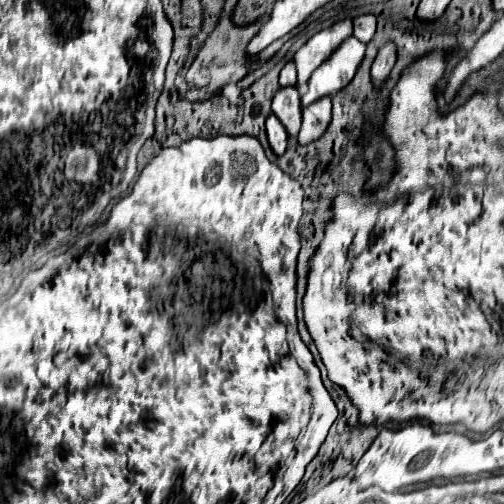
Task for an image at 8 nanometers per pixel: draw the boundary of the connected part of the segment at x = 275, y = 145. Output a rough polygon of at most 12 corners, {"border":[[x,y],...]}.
{"border":[[274,114],[266,120],[268,142],[282,156],[288,146],[288,132]]}

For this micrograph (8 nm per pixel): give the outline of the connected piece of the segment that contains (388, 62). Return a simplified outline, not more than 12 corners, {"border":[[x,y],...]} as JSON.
{"border":[[388,40],[372,64],[372,82],[380,86],[396,62],[396,44]]}

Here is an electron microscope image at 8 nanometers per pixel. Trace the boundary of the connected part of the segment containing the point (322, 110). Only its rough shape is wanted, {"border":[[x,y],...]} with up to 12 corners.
{"border":[[330,98],[302,110],[298,142],[302,146],[324,134],[330,124]]}

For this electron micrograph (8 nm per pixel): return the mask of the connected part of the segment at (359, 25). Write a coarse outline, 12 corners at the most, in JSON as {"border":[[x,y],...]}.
{"border":[[354,18],[354,36],[364,44],[372,40],[376,18]]}

